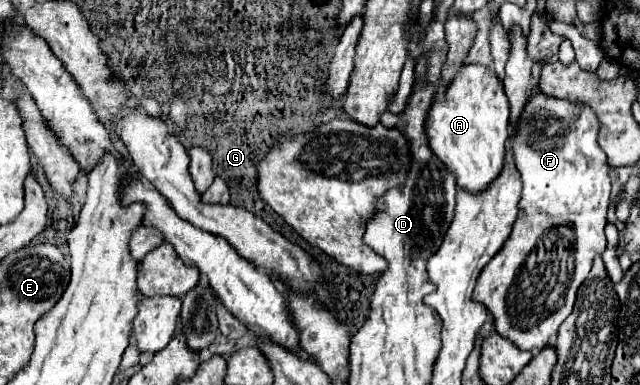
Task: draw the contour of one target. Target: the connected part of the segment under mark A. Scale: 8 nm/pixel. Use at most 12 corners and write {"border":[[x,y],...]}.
{"border":[[466,64],[426,116],[432,152],[468,192],[500,174],[508,98]]}

